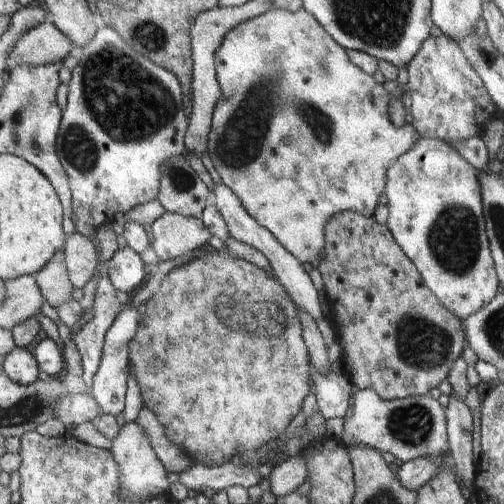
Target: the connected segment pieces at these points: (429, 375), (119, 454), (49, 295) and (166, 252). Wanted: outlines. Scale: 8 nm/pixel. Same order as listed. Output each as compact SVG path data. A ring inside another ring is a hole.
M356 211L336 213L326 223L325 248L322 250L322 255L317 268L325 284L324 291L328 294L326 298L328 298L328 302L330 302L330 314L332 314L332 321L335 326L336 341L339 341L342 348L340 360L342 360L342 368L349 378L349 381L360 389L374 390L381 399L387 401L429 395L428 392L430 392L430 390L434 390L434 388L445 380L456 359L461 356L464 350L465 332L463 329L463 321L451 310L448 310L436 296L434 296L434 293L423 281L415 264L404 254L400 246L398 246L390 229L386 225L381 225L379 222L376 222L373 217L366 218Z
M138 420L129 422L124 426L118 438L113 441L112 450L123 470L125 499L145 501L147 498L170 493L170 486L172 486L172 482L168 480L170 471L156 452L148 431Z
M65 250L56 253L47 268L35 274L47 302L57 309L74 298L72 292L76 288L70 276Z
M172 211L159 218L149 230L153 248L161 261L182 262L182 255L186 252L207 248L212 236L210 229L200 219Z

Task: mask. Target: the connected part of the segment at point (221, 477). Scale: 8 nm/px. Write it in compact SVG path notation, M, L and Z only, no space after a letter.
M232 461L221 465L206 466L196 463L189 471L182 473L182 482L188 488L201 491L203 488L211 488L214 492L239 486L246 490L250 486L256 486L263 476L248 466L236 466Z

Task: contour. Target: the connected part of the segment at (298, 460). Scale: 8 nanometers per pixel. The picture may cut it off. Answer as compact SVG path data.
M288 457L278 463L269 473L271 493L283 497L294 493L307 480L307 466L304 457Z

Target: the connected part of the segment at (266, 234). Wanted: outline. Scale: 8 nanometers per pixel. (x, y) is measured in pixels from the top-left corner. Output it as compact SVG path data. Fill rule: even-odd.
M222 183L215 184L215 189L210 197L224 217L225 224L229 228L229 236L234 237L244 244L253 246L268 259L273 276L278 279L279 283L285 288L296 306L303 308L315 321L320 317L324 317L320 309L318 292L310 280L310 275L304 271L302 263L297 258L294 258L292 254L288 252L288 249L272 236L269 230L266 230L261 224L258 224L256 219L248 214L248 211L242 206L235 192Z

